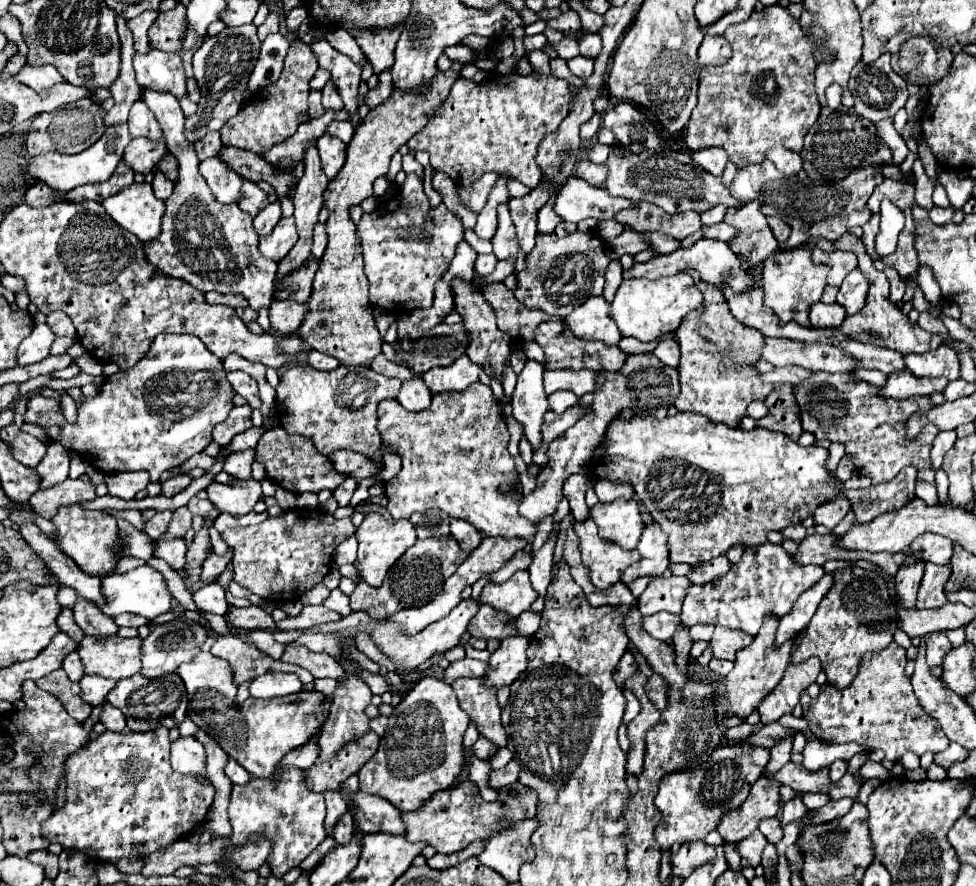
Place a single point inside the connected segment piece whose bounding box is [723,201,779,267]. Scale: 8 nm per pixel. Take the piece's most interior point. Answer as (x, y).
(754, 242)

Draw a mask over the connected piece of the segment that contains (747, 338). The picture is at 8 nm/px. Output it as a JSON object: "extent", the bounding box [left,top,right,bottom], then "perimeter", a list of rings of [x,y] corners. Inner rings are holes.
{"extent":[675,271,771,427],"perimeter":[[[697,271],[687,273],[695,279],[699,291],[703,293],[703,311],[691,311],[677,329],[677,341],[681,345],[681,393],[675,399],[675,407],[677,411],[701,413],[715,423],[737,427],[747,415],[747,405],[757,399],[763,401],[771,391],[771,385],[763,383],[759,371],[751,367],[759,361],[763,335],[751,327],[745,327],[731,315],[719,287],[701,281]]]}

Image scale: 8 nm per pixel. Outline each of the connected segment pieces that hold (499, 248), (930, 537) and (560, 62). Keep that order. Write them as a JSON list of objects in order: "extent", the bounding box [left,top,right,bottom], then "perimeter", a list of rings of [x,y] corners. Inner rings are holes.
[{"extent":[491,205,525,271],"perimeter":[[[507,205],[499,207],[499,227],[497,227],[497,233],[493,235],[491,243],[493,243],[493,253],[495,253],[497,259],[507,259],[509,253],[517,255],[519,257],[517,271],[521,271],[521,267],[525,263],[523,263],[521,249],[517,249],[517,235],[515,235],[515,227],[513,227],[513,221],[509,217]]]},{"extent":[909,533,953,565],"perimeter":[[[925,533],[921,537],[917,537],[911,545],[909,545],[911,553],[917,559],[935,563],[935,565],[947,565],[953,553],[953,541],[941,537],[941,535],[933,535],[933,533]]]},{"extent":[550,57,585,88],"perimeter":[[[559,57],[556,59],[550,59],[550,66],[553,76],[566,80],[570,85],[573,85],[576,88],[582,87],[584,85],[585,80],[574,76],[570,72],[564,59]]]}]

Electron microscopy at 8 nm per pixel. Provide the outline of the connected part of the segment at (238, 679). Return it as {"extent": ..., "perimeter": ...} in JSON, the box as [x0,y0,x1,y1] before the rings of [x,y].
{"extent":[211,635,315,691],"perimeter":[[[235,635],[217,637],[211,653],[231,663],[231,667],[235,671],[235,683],[237,685],[241,685],[243,681],[251,681],[251,679],[255,679],[267,671],[287,671],[287,673],[299,675],[299,679],[303,683],[303,691],[315,691],[315,679],[305,669],[293,667],[293,665],[283,663],[283,661],[273,661],[269,655],[259,653],[259,649],[245,645]]]}

